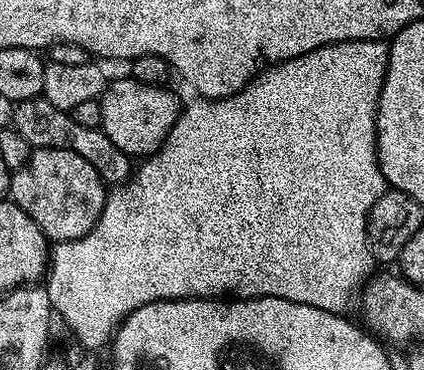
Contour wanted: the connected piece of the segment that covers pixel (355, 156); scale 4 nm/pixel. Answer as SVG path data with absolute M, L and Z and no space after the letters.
M339 41L333 45L323 45L314 51L310 51L306 55L298 55L294 59L286 59L279 61L276 65L267 66L263 71L256 74L251 81L248 82L245 89L238 90L234 95L223 97L217 101L209 101L207 99L192 99L192 101L183 106L178 115L178 119L174 123L174 127L170 131L170 135L166 135L166 139L162 143L162 147L153 153L151 157L145 157L139 162L138 168L128 178L127 182L117 185L109 192L102 215L98 219L98 223L86 235L82 235L82 239L74 239L73 241L57 241L51 246L50 260L48 262L48 271L46 274L46 288L49 293L49 301L52 304L53 314L57 318L64 320L64 325L70 332L76 336L78 344L84 348L84 351L96 351L92 349L100 349L111 342L116 328L128 318L134 311L138 311L138 307L142 307L146 303L154 303L155 301L181 301L184 297L207 297L209 299L255 299L258 297L277 297L278 299L290 299L294 303L306 303L310 307L318 307L322 311L330 311L331 313L343 314L344 309L353 308L354 298L363 290L366 282L373 276L374 258L370 247L368 246L368 236L366 235L366 223L370 215L370 207L374 207L374 203L378 203L378 199L382 199L382 195L386 192L386 182L380 164L376 158L376 112L378 111L378 99L380 92L384 86L386 79L386 71L388 70L388 45L384 41Z

